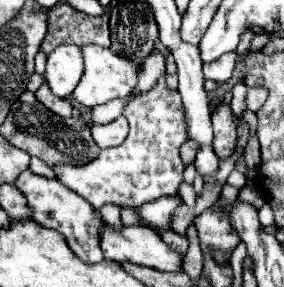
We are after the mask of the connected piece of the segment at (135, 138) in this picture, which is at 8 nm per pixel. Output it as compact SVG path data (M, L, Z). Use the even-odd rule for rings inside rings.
M160 79L152 91L136 97L124 109L124 117L130 123L130 133L120 147L102 149L100 155L86 165L56 163L56 179L70 191L84 197L90 205L100 209L104 203L116 203L120 207L140 207L146 201L162 195L176 195L182 183L182 159L180 145L188 139L184 127L184 109L178 93L166 89L166 81Z

